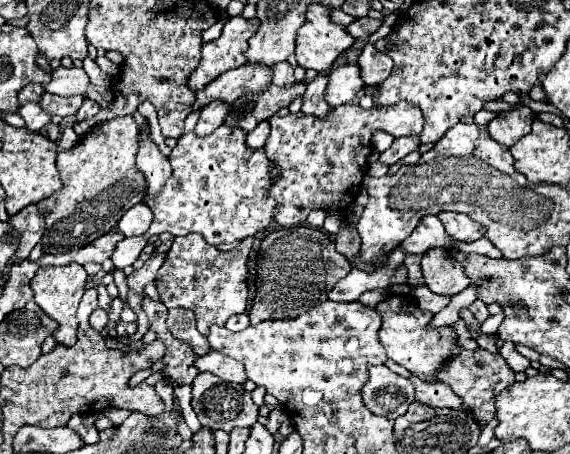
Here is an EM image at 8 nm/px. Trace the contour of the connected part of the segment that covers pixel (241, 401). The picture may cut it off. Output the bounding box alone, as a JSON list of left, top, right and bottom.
[191,372,259,432]

